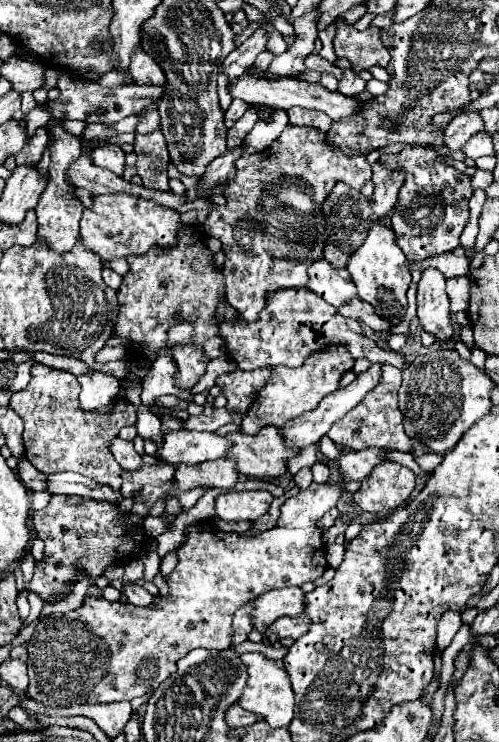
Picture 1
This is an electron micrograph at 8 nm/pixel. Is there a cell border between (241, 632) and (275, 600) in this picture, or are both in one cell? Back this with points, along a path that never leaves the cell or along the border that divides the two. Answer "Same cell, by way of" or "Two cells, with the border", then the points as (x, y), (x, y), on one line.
Two cells, with the border (254, 628), (254, 626), (252, 625), (252, 613), (255, 609), (256, 598)

